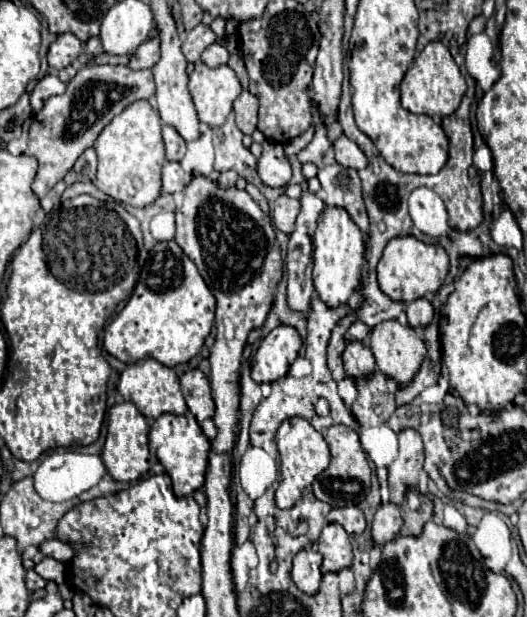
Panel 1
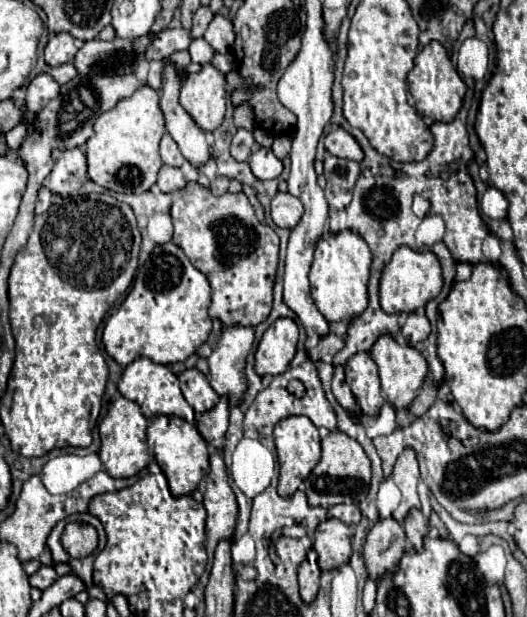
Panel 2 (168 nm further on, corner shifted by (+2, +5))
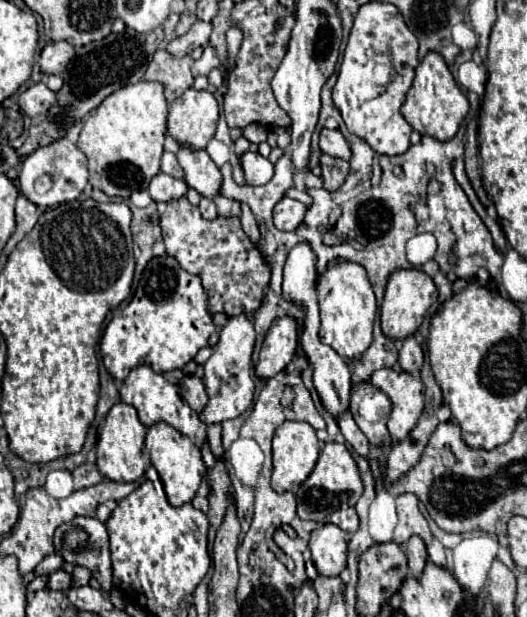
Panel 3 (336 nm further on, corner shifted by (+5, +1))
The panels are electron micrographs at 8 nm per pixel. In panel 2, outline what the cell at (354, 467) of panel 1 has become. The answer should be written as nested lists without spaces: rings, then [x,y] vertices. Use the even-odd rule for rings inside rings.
[[[333,431],[321,439],[321,449],[323,449],[321,461],[313,469],[315,477],[305,479],[305,493],[309,505],[327,509],[339,503],[359,503],[361,499],[365,499],[369,493],[371,463],[363,447],[343,431]]]

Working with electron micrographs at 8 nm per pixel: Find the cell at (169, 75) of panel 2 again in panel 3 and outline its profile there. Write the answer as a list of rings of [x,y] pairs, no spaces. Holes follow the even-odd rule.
[[[184,145],[178,147],[178,161],[186,173],[186,183],[202,197],[214,199],[222,187],[222,173],[206,151],[192,151]]]

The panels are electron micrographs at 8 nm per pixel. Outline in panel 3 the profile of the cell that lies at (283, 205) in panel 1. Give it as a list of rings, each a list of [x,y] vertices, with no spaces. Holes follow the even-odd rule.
[[[284,197],[274,207],[274,225],[280,231],[294,231],[304,221],[304,215],[306,215],[306,205],[302,205],[296,199]]]

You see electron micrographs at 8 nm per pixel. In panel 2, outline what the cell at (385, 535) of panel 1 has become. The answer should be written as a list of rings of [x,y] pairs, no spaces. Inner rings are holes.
[[[393,517],[379,519],[365,539],[363,557],[367,573],[373,579],[379,579],[385,571],[395,571],[397,561],[401,559],[405,549],[407,549],[407,539],[403,523],[395,521]]]

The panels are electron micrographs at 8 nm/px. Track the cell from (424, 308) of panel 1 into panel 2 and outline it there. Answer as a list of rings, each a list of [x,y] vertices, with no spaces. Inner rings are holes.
[[[423,311],[409,313],[405,319],[405,325],[401,327],[401,333],[409,345],[417,345],[419,341],[423,341],[429,335],[429,331],[431,331],[431,325]]]

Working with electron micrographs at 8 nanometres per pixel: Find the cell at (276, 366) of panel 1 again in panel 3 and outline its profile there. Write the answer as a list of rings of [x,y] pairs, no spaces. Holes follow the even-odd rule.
[[[280,317],[270,325],[264,345],[260,349],[260,361],[256,365],[256,375],[270,379],[280,373],[294,357],[298,347],[298,325],[294,317]]]

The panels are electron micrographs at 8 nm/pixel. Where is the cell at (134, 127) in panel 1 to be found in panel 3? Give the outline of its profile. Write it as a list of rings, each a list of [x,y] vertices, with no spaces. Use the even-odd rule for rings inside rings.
[[[158,81],[124,85],[106,97],[100,107],[84,119],[78,149],[90,163],[90,185],[106,195],[128,197],[136,189],[148,189],[150,179],[160,171],[164,149],[168,101]]]

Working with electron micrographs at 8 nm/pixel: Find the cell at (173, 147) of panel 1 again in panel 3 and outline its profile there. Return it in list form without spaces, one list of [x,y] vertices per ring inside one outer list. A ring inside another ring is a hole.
[[[164,151],[162,155],[162,173],[170,175],[170,177],[178,177],[178,179],[184,179],[184,169],[180,167],[178,159],[176,159],[176,153],[170,153],[170,151]]]

